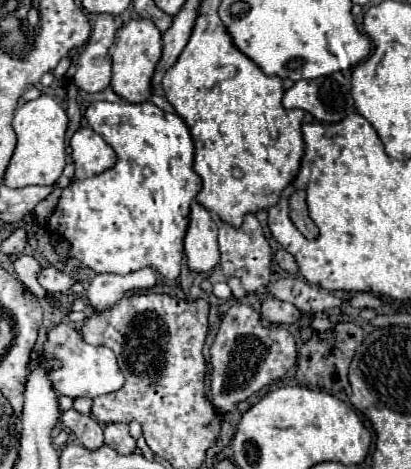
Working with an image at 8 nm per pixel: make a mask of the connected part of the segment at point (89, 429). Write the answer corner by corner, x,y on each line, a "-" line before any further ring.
69,409
61,415
61,421
65,427
69,427
75,433
75,437
83,447
97,449
103,445
103,429
93,417
77,413
75,409

